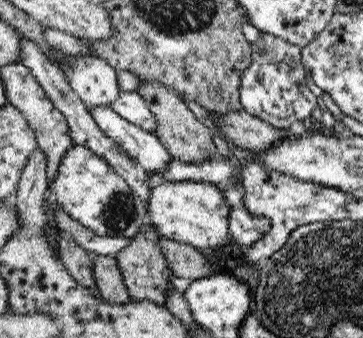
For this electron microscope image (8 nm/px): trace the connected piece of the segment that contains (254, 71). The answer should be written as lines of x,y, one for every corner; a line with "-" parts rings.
261,33
252,45
251,65
241,74
239,93
242,109
263,119
275,129
291,128
293,122
305,120
317,108
317,98
307,87
305,68
301,63
302,48
285,40

